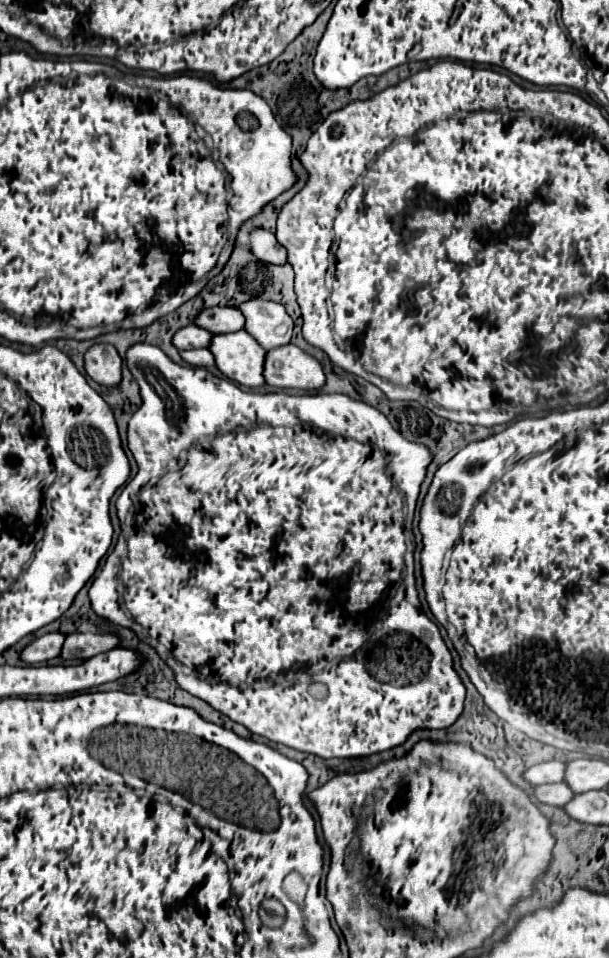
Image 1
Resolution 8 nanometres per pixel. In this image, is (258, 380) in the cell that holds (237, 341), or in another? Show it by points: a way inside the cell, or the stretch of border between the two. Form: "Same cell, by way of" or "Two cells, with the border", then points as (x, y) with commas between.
Same cell, by way of (250, 351), (255, 370), (257, 379)

